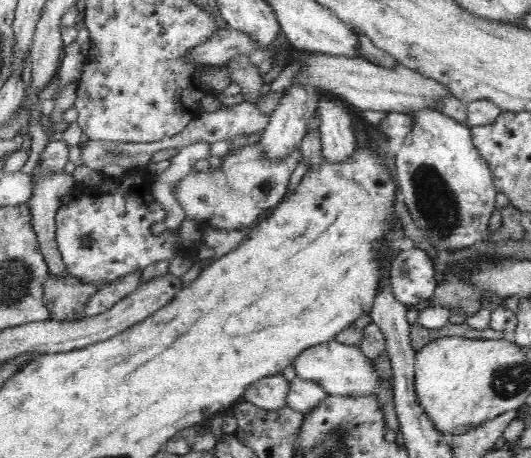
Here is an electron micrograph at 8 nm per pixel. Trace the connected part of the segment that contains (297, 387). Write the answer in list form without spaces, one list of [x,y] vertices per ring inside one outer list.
[[[296,376],[289,382],[287,405],[303,414],[318,409],[330,397],[329,392],[313,379],[302,379]]]

